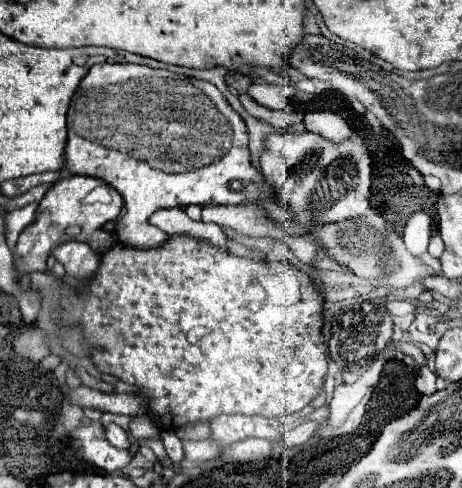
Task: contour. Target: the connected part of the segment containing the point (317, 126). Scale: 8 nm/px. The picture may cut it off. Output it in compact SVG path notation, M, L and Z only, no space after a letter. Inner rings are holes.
M312 112L312 114L306 114L304 126L306 126L308 132L316 132L316 134L320 134L326 140L332 140L336 144L354 136L354 132L346 124L346 120L340 118L338 114L332 114L332 112Z

